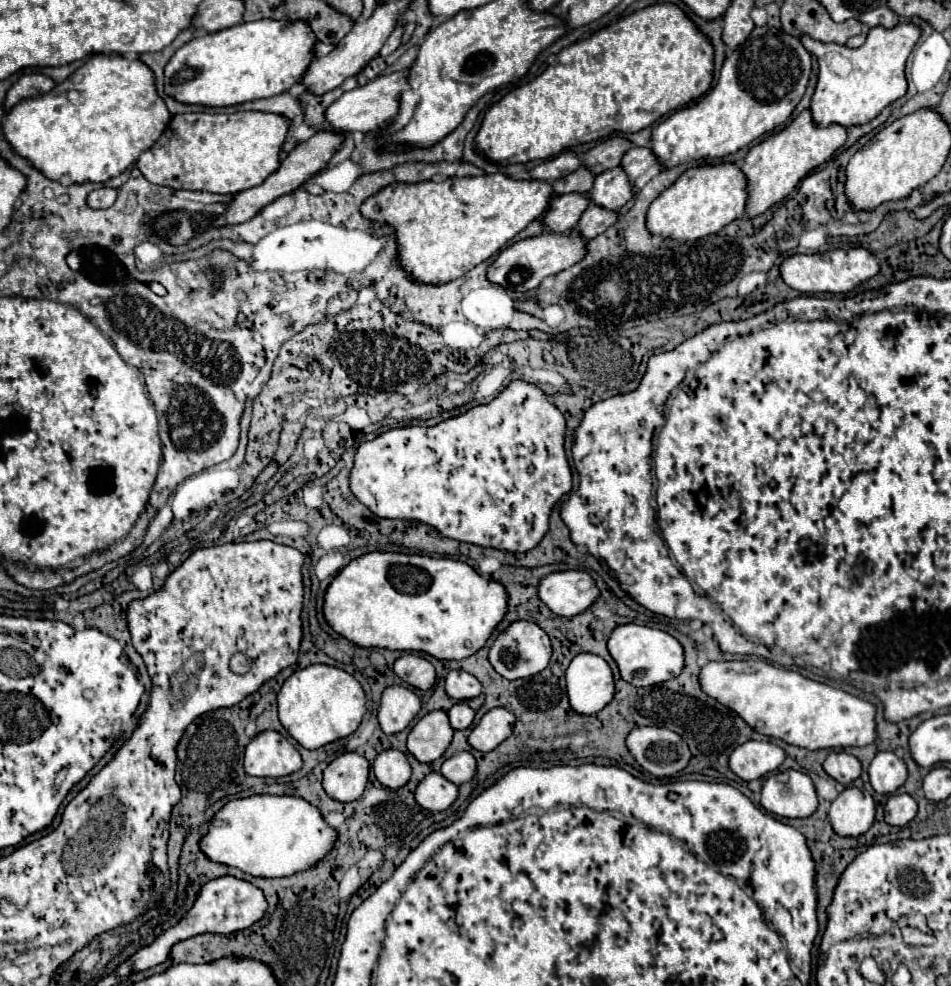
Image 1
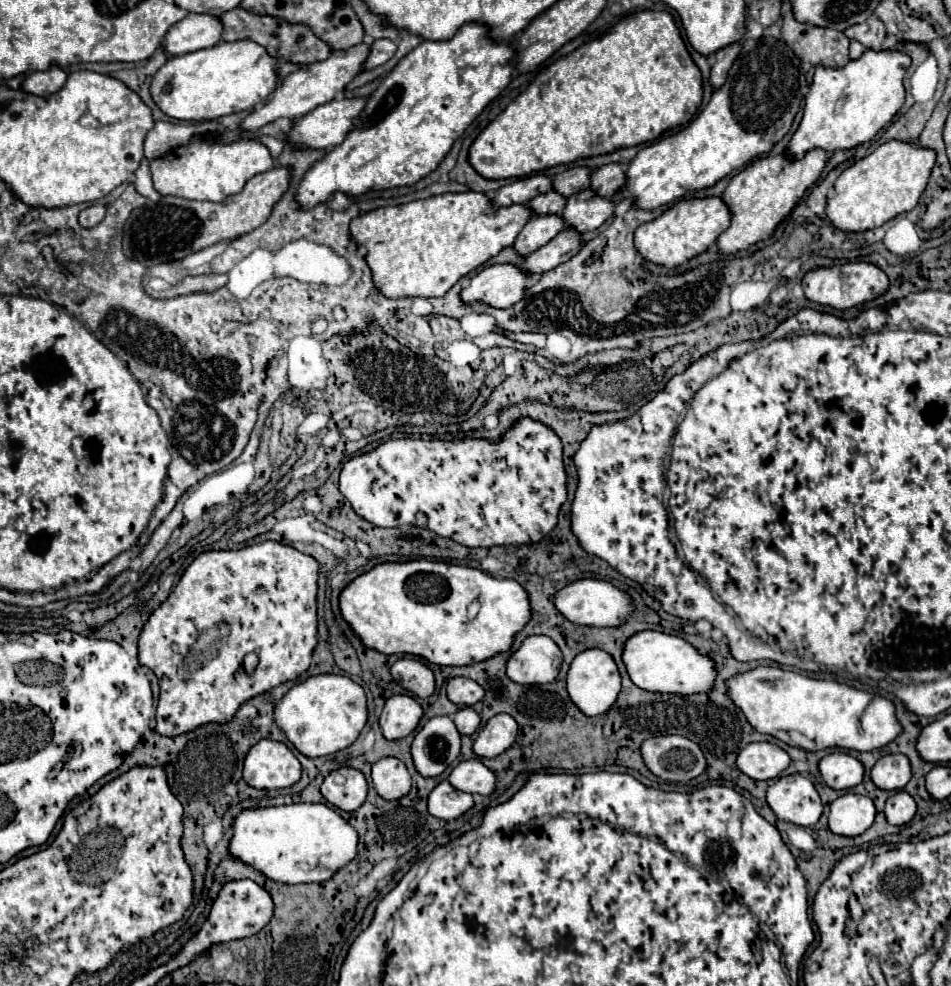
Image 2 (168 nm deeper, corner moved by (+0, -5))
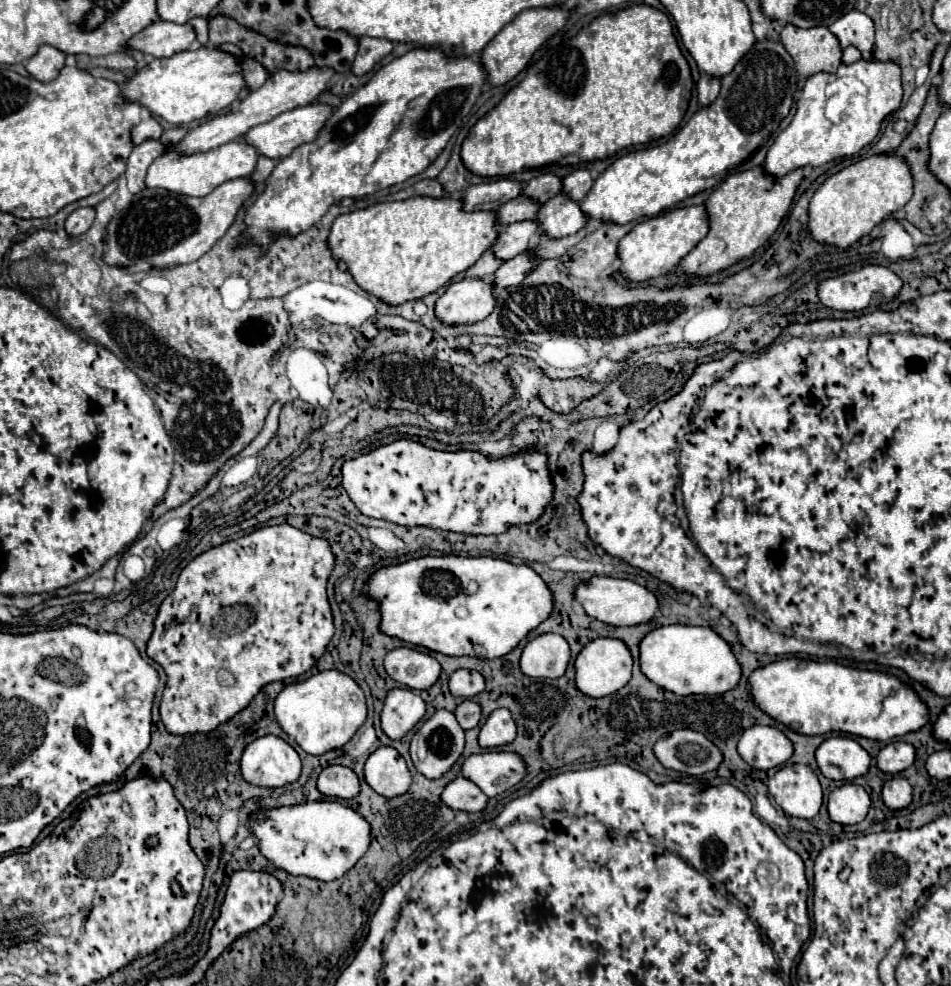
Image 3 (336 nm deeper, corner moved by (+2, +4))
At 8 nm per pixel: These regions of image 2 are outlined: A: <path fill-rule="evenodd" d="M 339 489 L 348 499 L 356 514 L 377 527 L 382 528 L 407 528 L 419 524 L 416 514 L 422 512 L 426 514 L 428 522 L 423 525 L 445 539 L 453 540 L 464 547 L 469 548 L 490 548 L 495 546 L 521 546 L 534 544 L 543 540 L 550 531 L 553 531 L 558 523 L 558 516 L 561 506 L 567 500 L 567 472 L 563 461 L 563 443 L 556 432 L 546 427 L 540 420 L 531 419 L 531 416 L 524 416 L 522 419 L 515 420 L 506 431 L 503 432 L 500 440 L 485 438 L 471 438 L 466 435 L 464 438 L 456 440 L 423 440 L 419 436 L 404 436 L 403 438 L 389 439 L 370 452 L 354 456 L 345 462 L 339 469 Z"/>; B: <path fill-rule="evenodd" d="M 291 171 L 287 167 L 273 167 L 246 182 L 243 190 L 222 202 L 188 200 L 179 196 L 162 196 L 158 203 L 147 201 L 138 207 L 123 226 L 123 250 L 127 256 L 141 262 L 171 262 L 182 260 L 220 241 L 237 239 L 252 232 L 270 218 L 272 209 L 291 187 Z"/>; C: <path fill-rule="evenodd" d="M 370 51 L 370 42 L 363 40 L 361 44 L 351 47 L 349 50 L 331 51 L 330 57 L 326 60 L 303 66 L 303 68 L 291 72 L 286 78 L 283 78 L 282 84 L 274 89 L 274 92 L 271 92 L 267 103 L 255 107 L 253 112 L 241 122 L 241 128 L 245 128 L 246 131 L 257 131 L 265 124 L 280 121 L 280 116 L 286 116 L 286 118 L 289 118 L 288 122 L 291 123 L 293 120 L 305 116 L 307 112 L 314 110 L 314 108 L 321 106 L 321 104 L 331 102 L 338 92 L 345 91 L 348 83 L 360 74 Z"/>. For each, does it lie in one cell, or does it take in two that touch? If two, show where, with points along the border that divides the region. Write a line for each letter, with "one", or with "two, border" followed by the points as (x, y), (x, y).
A: one
B: one
C: one

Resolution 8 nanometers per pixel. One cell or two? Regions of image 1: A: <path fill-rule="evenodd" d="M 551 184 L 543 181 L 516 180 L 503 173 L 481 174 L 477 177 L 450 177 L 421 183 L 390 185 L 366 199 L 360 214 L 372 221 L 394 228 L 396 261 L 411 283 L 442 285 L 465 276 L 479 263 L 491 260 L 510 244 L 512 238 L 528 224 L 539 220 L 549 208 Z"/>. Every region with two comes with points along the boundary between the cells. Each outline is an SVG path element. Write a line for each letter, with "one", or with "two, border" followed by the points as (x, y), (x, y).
A: one

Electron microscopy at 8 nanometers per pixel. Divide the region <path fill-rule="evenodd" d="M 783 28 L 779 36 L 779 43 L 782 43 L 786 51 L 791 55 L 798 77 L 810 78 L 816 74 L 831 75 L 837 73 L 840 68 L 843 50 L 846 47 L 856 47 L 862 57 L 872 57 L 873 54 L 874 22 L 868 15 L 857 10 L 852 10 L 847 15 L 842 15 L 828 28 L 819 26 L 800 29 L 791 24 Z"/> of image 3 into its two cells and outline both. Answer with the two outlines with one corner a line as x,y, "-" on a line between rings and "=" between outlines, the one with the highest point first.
852,10
829,25
828,29
839,40
840,49
856,47
862,57
872,57
875,27
872,19
865,13
=
791,24
783,28
779,43
791,55
798,77
837,73
843,50
840,49
839,40
828,28
819,26
800,29

